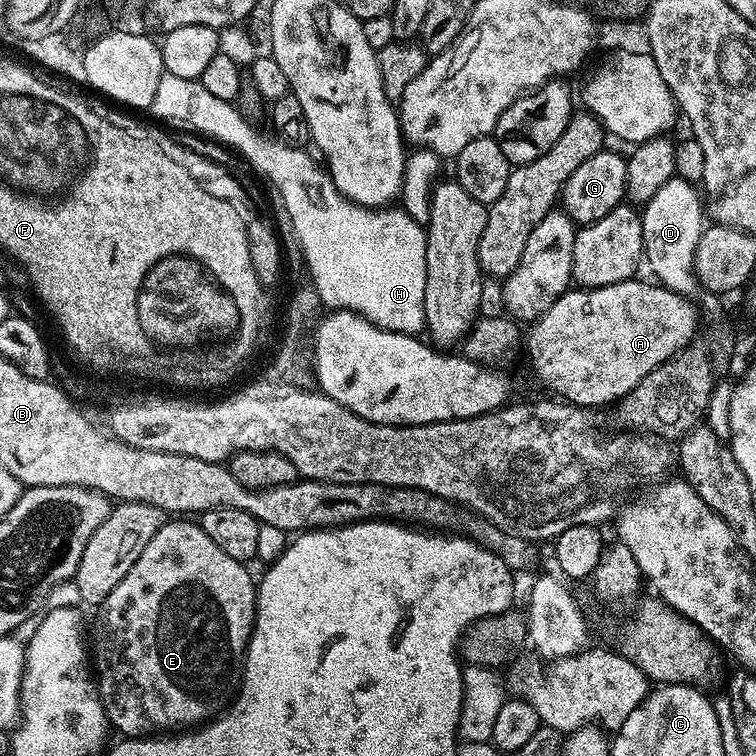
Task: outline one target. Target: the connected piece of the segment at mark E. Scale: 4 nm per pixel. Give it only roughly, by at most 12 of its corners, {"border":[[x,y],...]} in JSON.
{"border":[[165,522],[102,605],[124,738],[235,701],[258,584]]}

